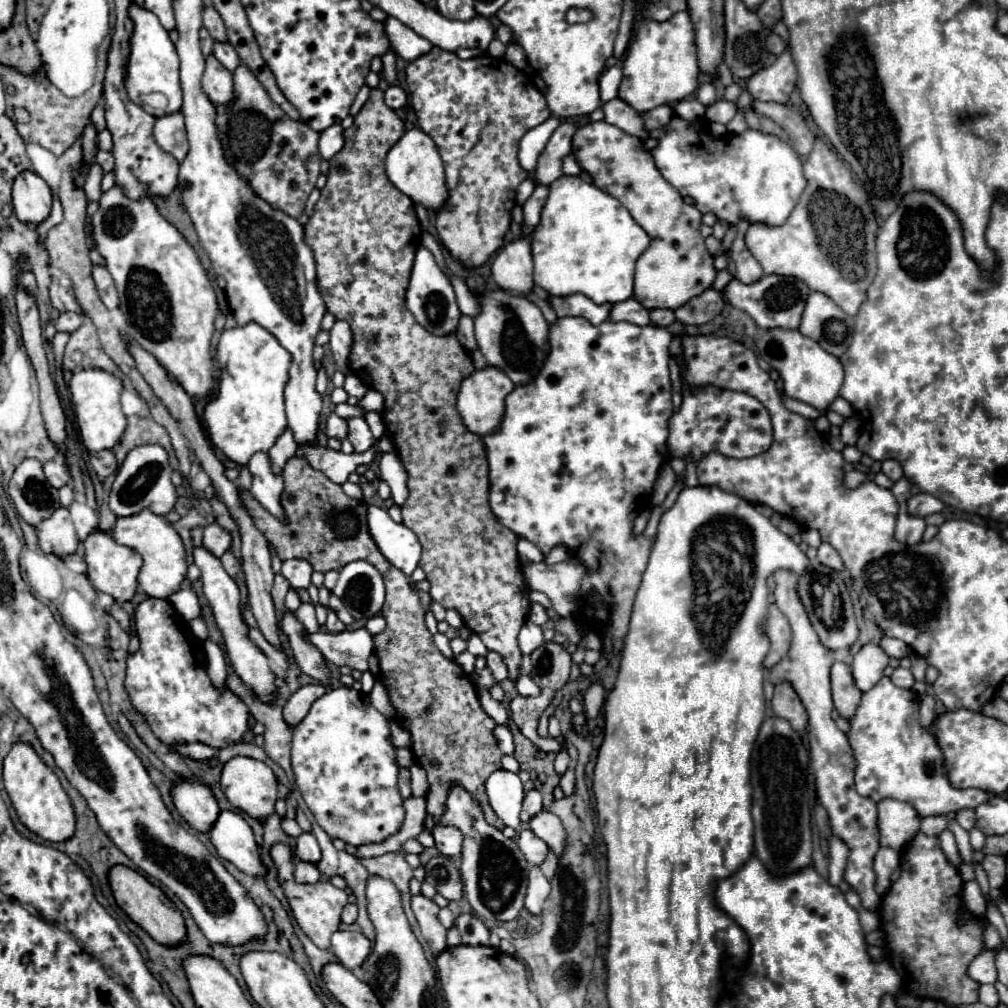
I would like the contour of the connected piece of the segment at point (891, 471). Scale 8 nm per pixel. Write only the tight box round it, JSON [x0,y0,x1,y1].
[882,459,902,481]

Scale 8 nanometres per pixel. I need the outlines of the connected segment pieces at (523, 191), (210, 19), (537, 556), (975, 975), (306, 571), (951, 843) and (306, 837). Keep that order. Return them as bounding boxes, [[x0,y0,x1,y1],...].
[[516,179,534,205],[202,7,228,43],[518,539,544,563],[968,951,996,983],[282,559,312,589],[938,829,962,867],[294,833,322,865]]

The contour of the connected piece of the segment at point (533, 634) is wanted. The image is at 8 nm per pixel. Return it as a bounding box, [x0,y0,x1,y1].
[518,621,544,655]

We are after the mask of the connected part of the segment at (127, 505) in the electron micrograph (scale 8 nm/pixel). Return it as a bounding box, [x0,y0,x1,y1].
[110,445,178,517]

